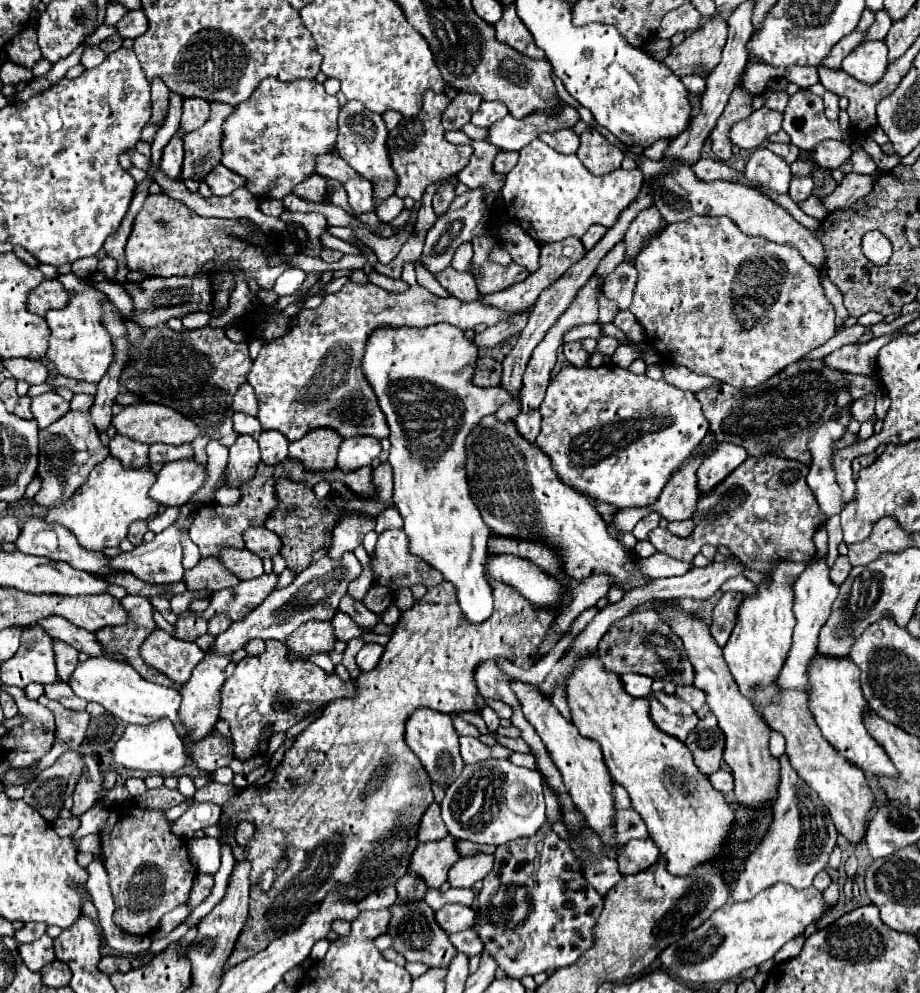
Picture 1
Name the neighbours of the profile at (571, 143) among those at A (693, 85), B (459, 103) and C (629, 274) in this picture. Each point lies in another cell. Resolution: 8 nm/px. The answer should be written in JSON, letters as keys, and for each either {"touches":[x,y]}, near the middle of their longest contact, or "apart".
{"A":"apart","B":"apart","C":"apart"}

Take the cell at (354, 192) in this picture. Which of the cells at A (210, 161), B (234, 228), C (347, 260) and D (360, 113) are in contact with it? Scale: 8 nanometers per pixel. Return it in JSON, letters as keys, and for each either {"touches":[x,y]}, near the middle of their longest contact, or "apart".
{"A":"apart","B":"apart","C":"apart","D":{"touches":[372,188]}}

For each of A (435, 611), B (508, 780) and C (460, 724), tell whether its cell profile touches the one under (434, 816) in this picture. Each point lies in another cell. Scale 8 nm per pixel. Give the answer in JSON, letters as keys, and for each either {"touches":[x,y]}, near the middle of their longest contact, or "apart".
{"A":{"touches":[420,822]},"B":{"touches":[443,820]},"C":"apart"}

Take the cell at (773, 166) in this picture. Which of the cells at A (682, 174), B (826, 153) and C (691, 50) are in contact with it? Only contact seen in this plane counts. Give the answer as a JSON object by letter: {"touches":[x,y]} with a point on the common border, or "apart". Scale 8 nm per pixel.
{"A":{"touches":[755,187]},"B":"apart","C":"apart"}

